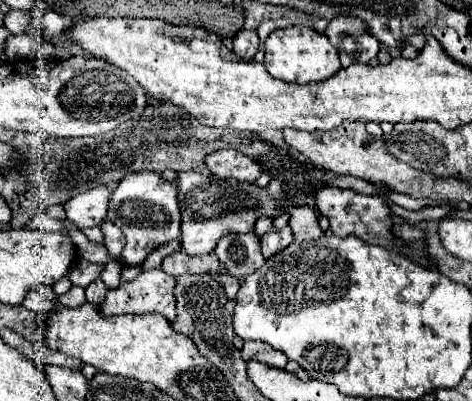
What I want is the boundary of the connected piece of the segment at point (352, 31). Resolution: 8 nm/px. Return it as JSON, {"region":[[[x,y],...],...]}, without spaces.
{"region":[[[334,17],[326,37],[340,53],[342,67],[352,63],[370,63],[378,55],[378,41],[368,33],[362,21],[354,21],[354,17]]]}

